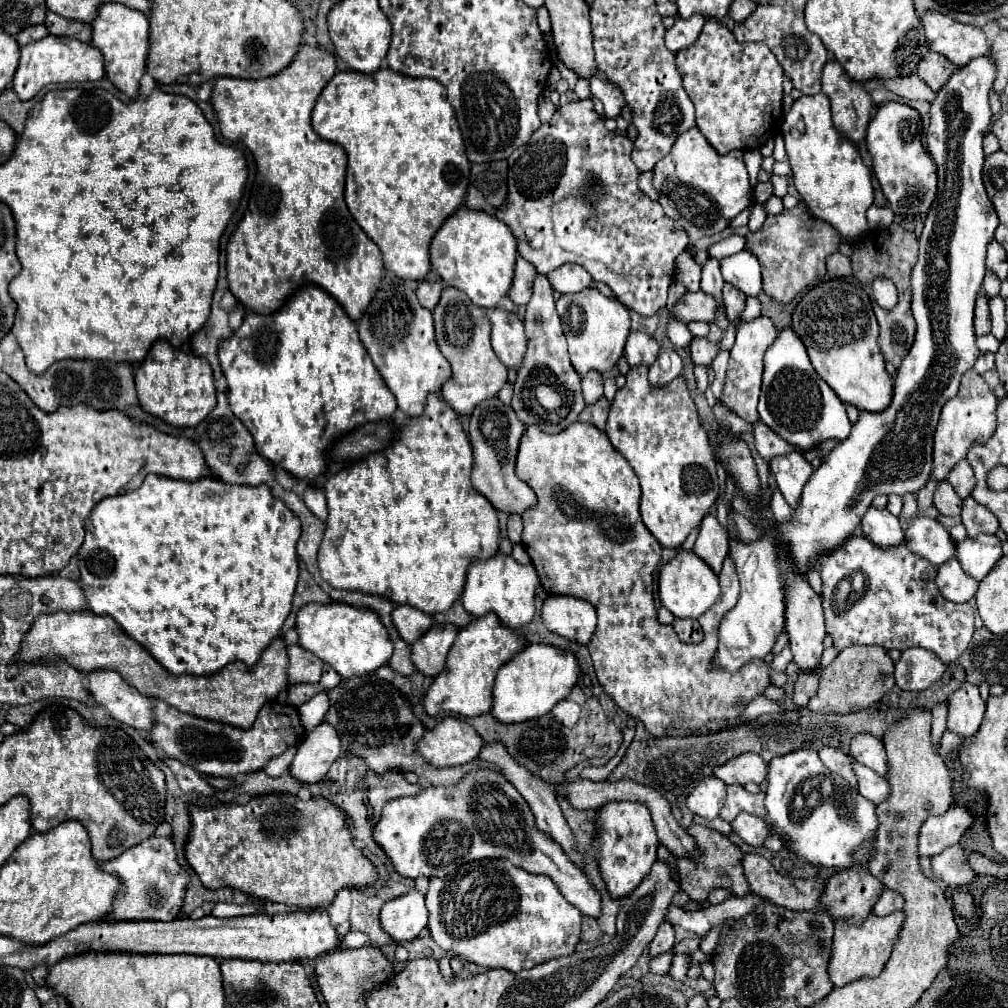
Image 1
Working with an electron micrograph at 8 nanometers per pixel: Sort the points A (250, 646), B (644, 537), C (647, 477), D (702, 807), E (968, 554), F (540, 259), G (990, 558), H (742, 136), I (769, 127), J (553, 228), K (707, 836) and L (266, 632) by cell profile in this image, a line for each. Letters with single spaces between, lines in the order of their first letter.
A L
B
C
D
E G
F J
H I
K

